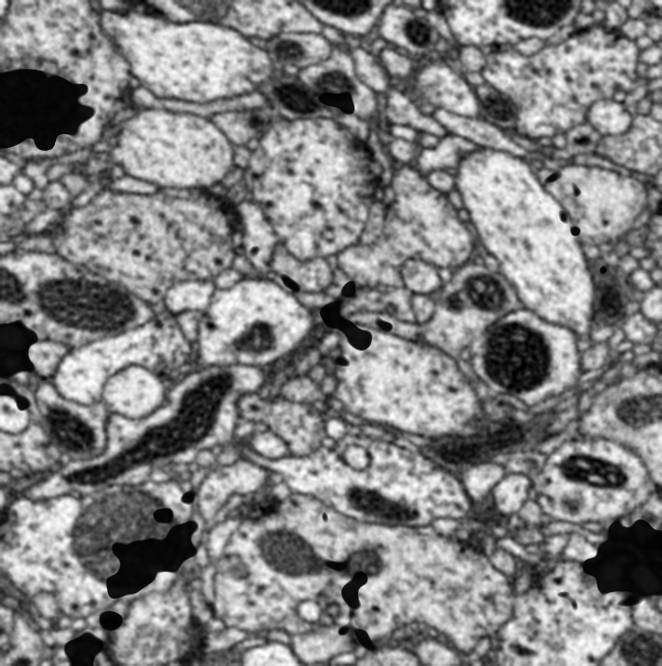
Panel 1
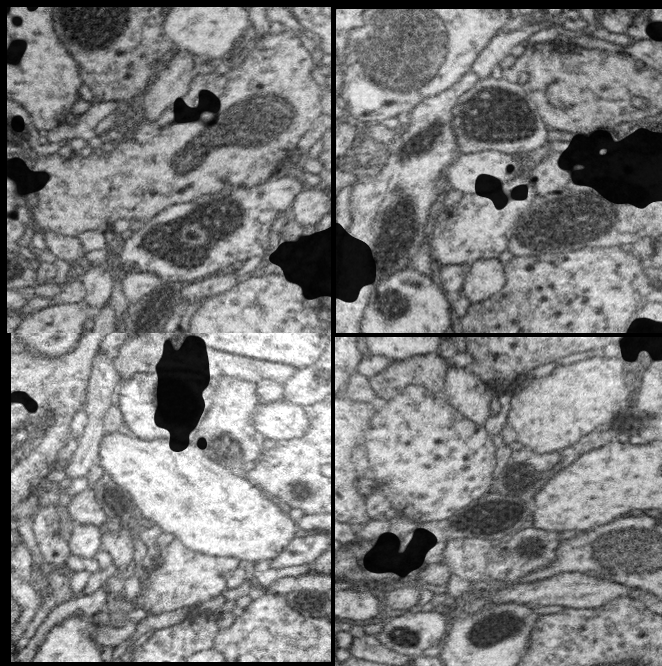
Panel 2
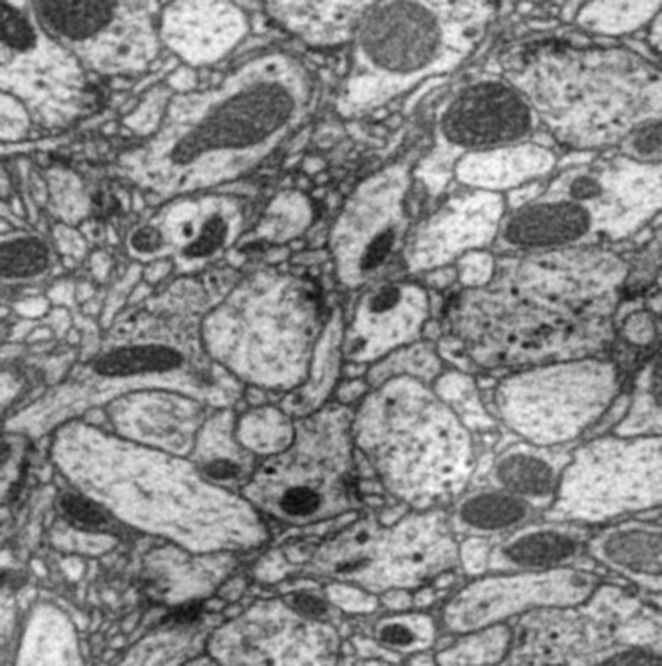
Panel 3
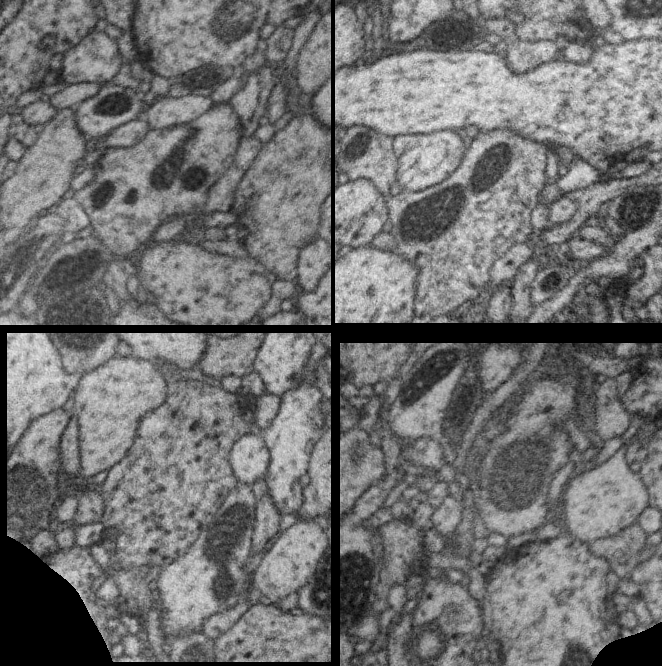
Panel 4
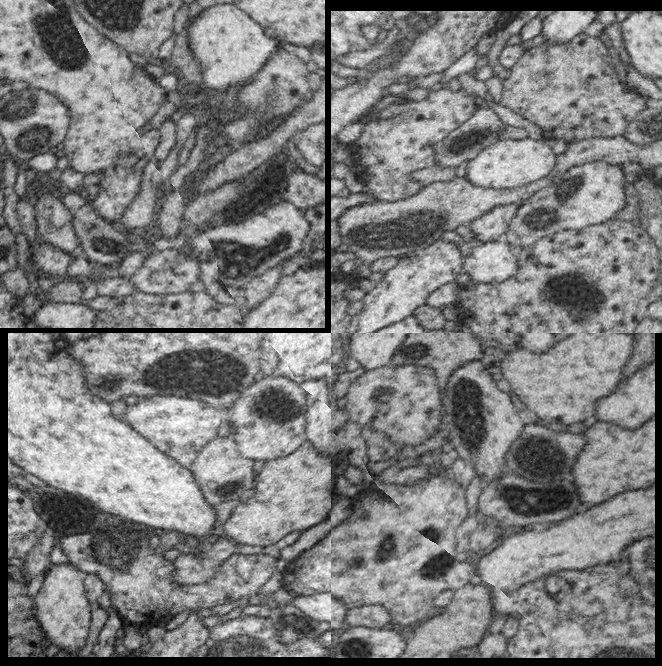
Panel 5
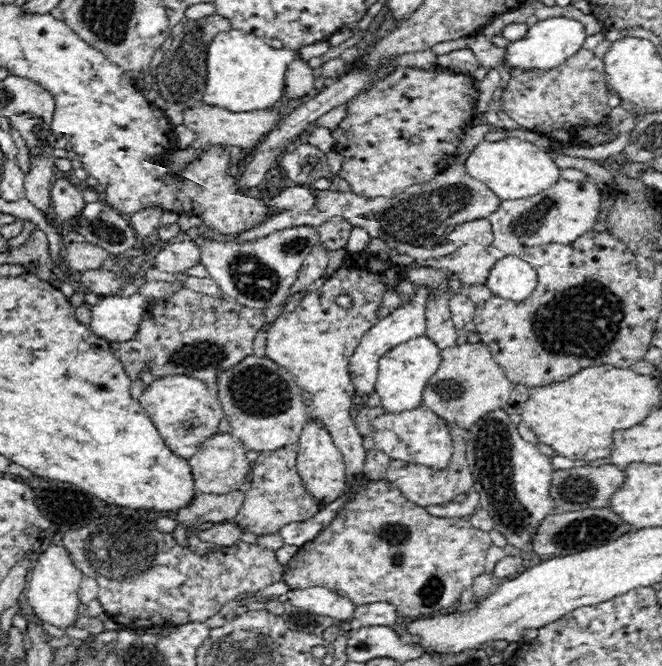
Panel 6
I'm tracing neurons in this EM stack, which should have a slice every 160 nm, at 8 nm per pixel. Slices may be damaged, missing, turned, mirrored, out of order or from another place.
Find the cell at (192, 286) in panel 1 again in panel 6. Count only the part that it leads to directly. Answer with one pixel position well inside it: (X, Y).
(513, 277)

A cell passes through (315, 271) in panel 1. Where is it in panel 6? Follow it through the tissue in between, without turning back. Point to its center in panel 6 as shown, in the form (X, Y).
(470, 383)

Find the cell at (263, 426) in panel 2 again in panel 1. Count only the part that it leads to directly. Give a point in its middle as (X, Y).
(420, 276)

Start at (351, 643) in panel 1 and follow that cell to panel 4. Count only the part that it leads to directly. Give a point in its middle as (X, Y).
(612, 420)

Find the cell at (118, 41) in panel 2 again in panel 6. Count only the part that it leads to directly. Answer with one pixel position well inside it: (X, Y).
(102, 8)

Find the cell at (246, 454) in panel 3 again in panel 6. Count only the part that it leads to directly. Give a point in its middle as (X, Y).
(220, 467)

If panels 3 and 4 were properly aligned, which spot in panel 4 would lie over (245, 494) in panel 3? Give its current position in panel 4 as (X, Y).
(325, 145)

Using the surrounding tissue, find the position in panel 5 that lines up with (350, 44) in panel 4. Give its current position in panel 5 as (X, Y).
(174, 563)

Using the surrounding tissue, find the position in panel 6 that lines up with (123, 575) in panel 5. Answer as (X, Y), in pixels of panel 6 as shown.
(123, 569)

